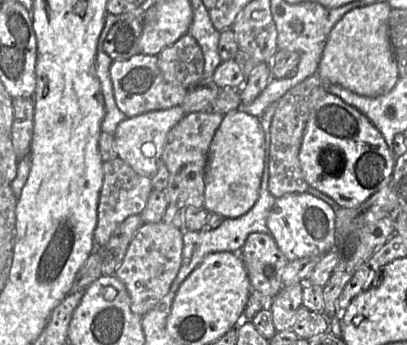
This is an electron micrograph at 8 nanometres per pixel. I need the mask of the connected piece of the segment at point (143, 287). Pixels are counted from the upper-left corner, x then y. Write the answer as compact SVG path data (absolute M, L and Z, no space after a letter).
M160 221L144 223L133 236L114 274L127 289L133 313L143 317L168 293L182 263L183 230Z

